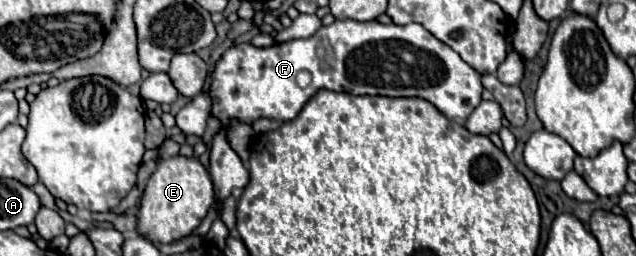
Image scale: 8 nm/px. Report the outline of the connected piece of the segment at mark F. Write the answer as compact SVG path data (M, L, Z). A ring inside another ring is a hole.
M335 20L331 26L321 26L311 38L289 40L289 42L273 44L269 48L257 48L247 42L233 44L215 62L211 84L209 84L209 96L211 96L209 114L221 122L221 130L213 136L213 144L211 144L209 174L213 178L213 184L221 200L225 200L233 188L245 188L249 182L249 170L241 162L239 154L227 142L231 120L243 124L253 124L257 118L273 118L277 122L289 122L321 88L335 92L349 92L349 94L423 98L451 120L467 120L469 114L481 104L481 92L483 92L481 74L473 70L453 48L449 48L447 44L437 40L431 32L427 32L421 24L399 26L399 24L381 24L381 22Z

